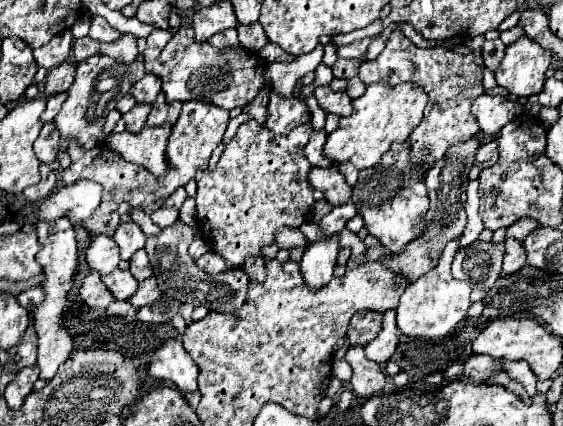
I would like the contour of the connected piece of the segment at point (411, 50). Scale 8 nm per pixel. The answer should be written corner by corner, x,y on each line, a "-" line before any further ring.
396,29
388,43
386,49
374,59
374,61
362,61
358,77
362,79
364,85
372,83
388,83
388,85
398,85
398,83
416,83
422,91
430,95
430,101
424,109
424,117
418,127
412,129
410,147
412,147
412,163
416,167
424,167
428,171
432,163
440,161
448,147
464,143
478,135
478,123
474,115
470,113
470,105
476,97
484,93
482,87
482,53
480,49
462,55
444,47
432,47
432,49
420,49
416,47
400,29

